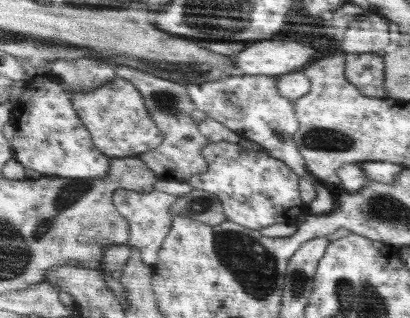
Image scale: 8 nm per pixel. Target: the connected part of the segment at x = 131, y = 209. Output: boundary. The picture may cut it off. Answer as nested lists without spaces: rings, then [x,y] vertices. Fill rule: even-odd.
[[[119,188],[113,192],[112,201],[117,212],[129,223],[127,245],[138,248],[141,260],[153,266],[158,261],[159,251],[172,225],[173,218],[168,211],[171,204],[165,202],[165,196],[155,198],[155,189],[151,192],[135,192],[135,190]]]

